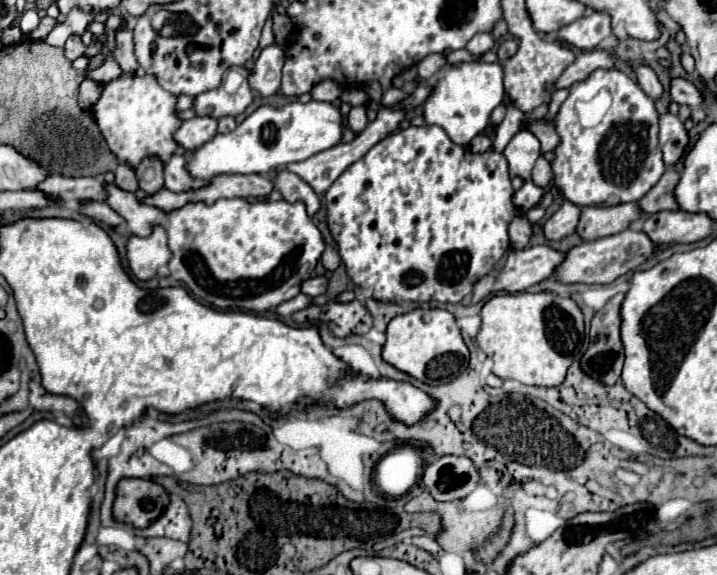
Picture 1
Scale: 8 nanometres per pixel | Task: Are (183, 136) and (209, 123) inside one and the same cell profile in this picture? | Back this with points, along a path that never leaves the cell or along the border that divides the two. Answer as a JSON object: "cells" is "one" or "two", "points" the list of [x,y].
{"cells":"one","points":[[187,126]]}

